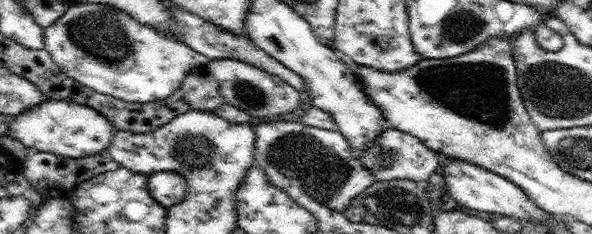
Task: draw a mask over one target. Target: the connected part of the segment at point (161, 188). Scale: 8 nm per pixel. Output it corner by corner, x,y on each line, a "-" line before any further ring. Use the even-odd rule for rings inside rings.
153,172
148,175
147,184
152,198
166,209
183,203
188,192
187,179
176,172

